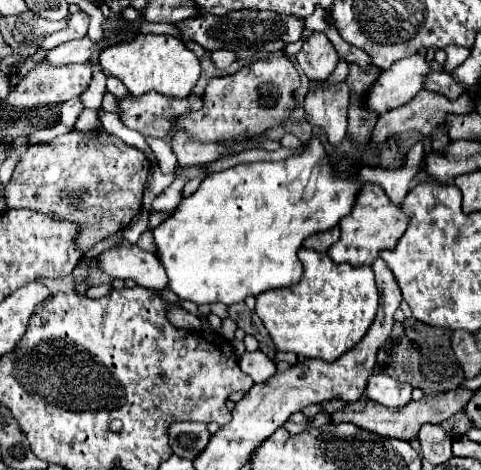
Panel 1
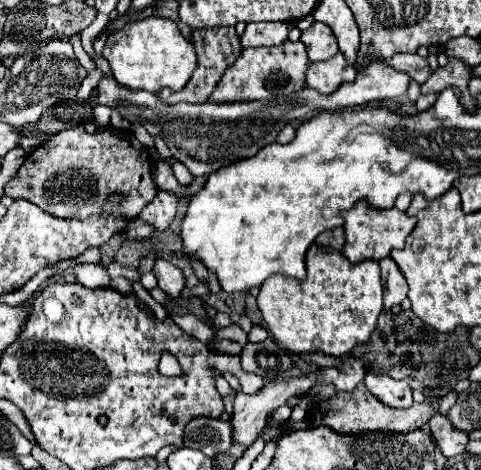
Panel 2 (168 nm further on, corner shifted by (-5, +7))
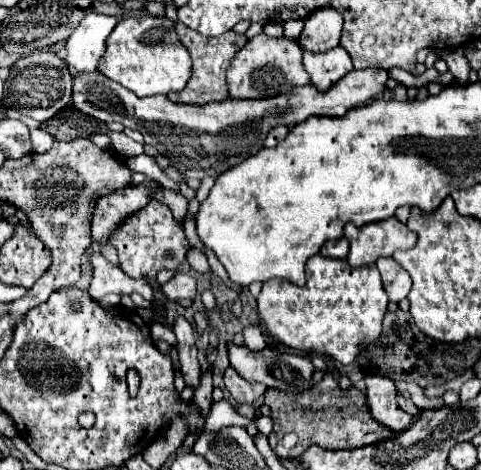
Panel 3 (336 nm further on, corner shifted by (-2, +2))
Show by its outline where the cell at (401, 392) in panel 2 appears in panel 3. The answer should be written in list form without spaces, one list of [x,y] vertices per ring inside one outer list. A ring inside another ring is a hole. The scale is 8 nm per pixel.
[[[367,375],[365,385],[367,403],[373,419],[395,431],[403,431],[413,423],[413,417],[397,405],[399,391],[395,387],[395,381],[383,375]]]

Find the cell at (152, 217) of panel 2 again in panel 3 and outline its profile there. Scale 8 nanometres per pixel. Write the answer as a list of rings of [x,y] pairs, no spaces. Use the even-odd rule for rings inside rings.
[[[151,201],[141,211],[133,213],[131,219],[127,217],[123,227],[119,227],[109,241],[119,251],[121,269],[133,279],[155,277],[161,269],[177,269],[185,261],[185,253],[189,251],[189,243],[185,239],[183,229],[173,219],[171,209],[167,209],[167,205],[159,201]]]

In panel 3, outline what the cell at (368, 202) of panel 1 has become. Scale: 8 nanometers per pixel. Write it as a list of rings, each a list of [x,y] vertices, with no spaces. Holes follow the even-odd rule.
[[[389,217],[377,223],[355,227],[345,225],[345,237],[351,245],[347,263],[351,267],[363,267],[375,263],[379,257],[389,257],[395,251],[407,251],[417,243],[417,235],[407,229],[397,217]]]

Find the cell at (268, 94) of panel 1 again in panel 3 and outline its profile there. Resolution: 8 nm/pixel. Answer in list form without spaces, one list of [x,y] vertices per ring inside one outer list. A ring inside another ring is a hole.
[[[265,33],[247,41],[247,45],[235,55],[227,69],[229,97],[233,99],[265,99],[277,97],[299,85],[309,85],[307,71],[303,69],[303,49],[287,37],[267,37]]]

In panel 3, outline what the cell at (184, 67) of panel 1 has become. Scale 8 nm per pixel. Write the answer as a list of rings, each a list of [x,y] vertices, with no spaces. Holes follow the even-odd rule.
[[[125,15],[107,37],[107,49],[97,65],[97,71],[111,81],[127,87],[139,97],[167,95],[181,91],[191,77],[191,57],[175,35],[175,23],[167,17]]]

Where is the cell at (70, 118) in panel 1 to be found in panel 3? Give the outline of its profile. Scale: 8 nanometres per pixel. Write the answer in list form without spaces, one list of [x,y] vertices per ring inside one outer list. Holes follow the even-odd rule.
[[[87,13],[75,33],[67,39],[67,63],[75,69],[75,75],[81,77],[85,73],[93,73],[99,65],[99,57],[105,49],[105,39],[111,35],[113,27],[117,25],[117,17]]]

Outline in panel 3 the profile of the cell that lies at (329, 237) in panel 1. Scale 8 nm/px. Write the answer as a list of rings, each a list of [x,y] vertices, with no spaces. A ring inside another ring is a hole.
[[[345,237],[335,239],[335,241],[327,241],[327,243],[321,247],[321,255],[327,255],[327,257],[345,259],[347,253],[349,253],[349,241],[347,241]]]

